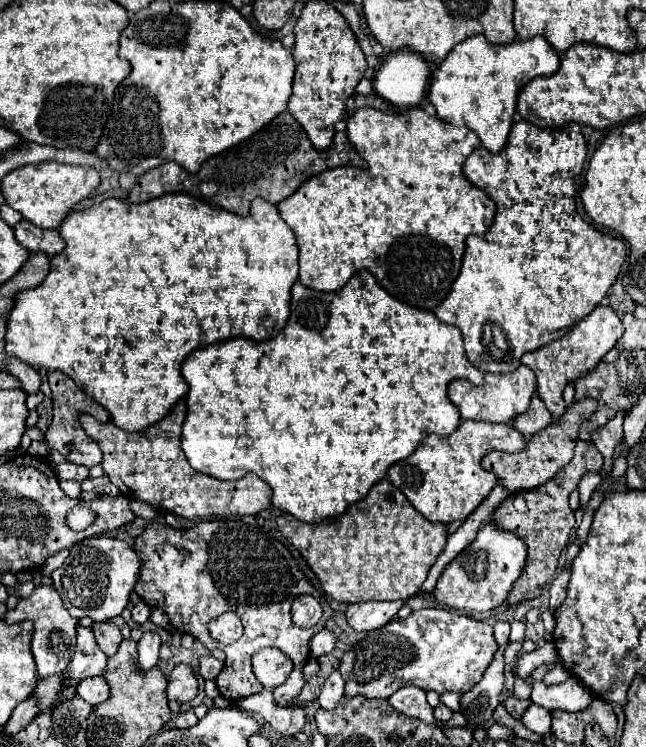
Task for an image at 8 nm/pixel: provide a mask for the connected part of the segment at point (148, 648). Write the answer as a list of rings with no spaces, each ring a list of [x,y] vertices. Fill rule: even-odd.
[[[144,632],[144,636],[138,640],[138,660],[142,670],[150,670],[156,666],[160,654],[160,636],[156,632]]]

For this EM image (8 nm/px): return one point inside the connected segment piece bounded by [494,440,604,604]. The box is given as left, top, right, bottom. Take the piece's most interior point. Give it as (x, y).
(542, 518)

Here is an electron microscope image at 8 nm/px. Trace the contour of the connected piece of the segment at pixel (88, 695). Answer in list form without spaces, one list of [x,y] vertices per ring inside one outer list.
[[[94,676],[94,678],[86,678],[78,684],[78,694],[92,706],[102,704],[104,700],[110,698],[110,688],[106,684],[106,680],[102,676]]]

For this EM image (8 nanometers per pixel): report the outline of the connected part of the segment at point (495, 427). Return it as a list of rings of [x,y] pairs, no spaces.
[[[466,420],[450,436],[430,434],[422,440],[412,456],[394,464],[388,470],[388,478],[398,486],[410,504],[430,522],[450,524],[454,520],[466,520],[476,506],[490,494],[498,478],[492,472],[482,470],[480,462],[490,450],[520,452],[526,446],[524,434],[520,434],[510,424],[490,424]]]

